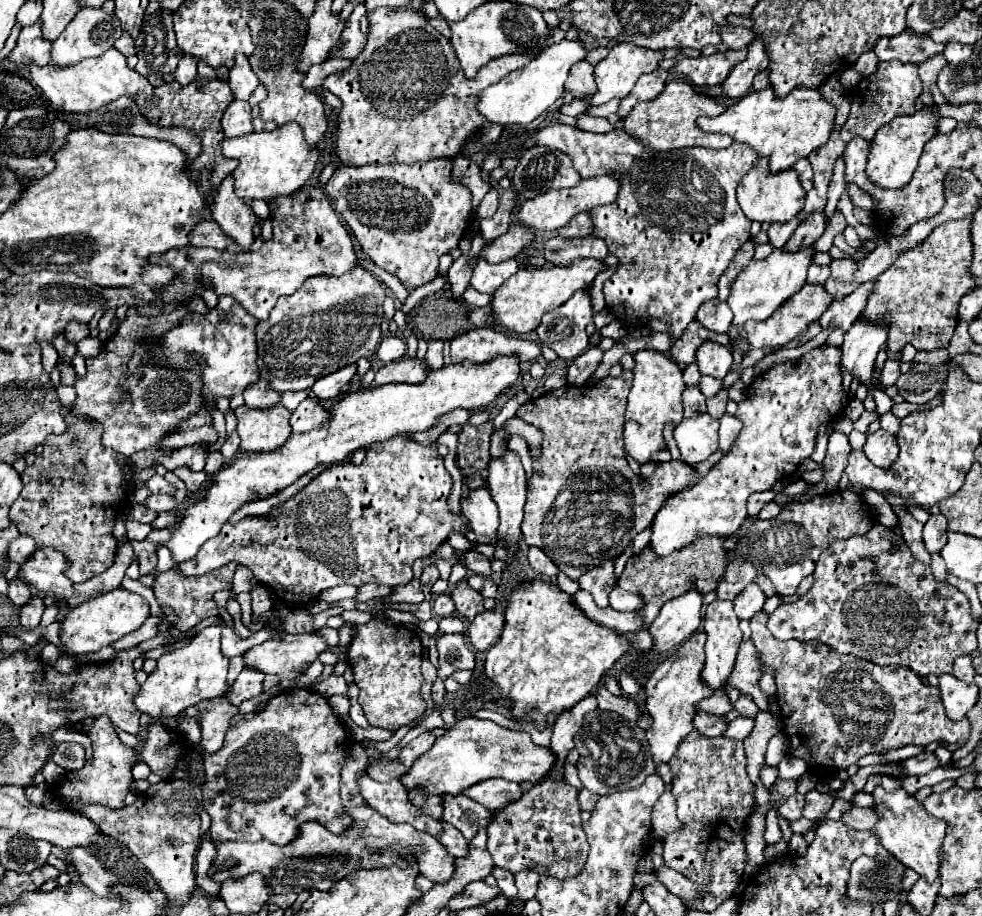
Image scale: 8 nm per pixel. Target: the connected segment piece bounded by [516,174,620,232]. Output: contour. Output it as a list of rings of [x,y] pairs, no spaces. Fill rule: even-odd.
[[[596,176],[596,178],[584,178],[578,186],[574,188],[564,188],[564,190],[548,190],[546,194],[540,194],[532,200],[526,200],[522,208],[516,212],[516,222],[534,230],[534,232],[546,232],[546,230],[558,230],[568,224],[576,214],[580,212],[590,212],[596,206],[606,206],[616,202],[616,192],[620,190],[620,180],[614,176]]]

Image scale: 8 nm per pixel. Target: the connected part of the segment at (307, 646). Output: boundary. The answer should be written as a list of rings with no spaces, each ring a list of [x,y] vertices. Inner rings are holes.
[[[284,634],[244,654],[246,666],[280,678],[296,678],[328,648],[318,634]]]

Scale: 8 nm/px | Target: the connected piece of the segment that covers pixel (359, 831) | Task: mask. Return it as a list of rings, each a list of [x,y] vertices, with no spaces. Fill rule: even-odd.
[[[352,806],[344,808],[344,812],[352,818],[352,830],[348,834],[332,834],[326,826],[320,826],[320,822],[306,822],[300,826],[300,838],[294,838],[288,842],[288,846],[276,846],[272,842],[224,842],[216,844],[218,856],[214,866],[220,866],[226,858],[236,858],[240,864],[232,870],[220,870],[212,878],[216,882],[224,882],[230,878],[242,878],[252,872],[260,872],[264,876],[274,874],[274,886],[272,890],[276,894],[286,894],[286,892],[304,892],[304,890],[328,890],[334,882],[342,880],[344,876],[352,874],[354,870],[370,868],[370,866],[390,866],[390,864],[400,864],[402,858],[398,856],[400,850],[404,852],[420,852],[418,866],[420,874],[430,878],[432,882],[448,882],[454,874],[454,856],[448,854],[448,850],[430,834],[418,832],[410,824],[396,824],[378,814],[370,806]],[[374,848],[384,848],[386,852],[372,854]]]

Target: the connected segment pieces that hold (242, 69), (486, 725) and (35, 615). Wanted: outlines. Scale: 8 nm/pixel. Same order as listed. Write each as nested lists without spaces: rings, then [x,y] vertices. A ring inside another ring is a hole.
[[[236,54],[236,64],[230,70],[228,82],[236,100],[248,100],[254,88],[260,84],[248,64],[248,58],[244,58],[244,54]]]
[[[464,718],[440,736],[426,754],[416,758],[400,782],[406,790],[418,788],[424,794],[462,794],[462,790],[488,778],[538,782],[550,772],[554,762],[556,756],[548,748],[536,746],[524,732],[512,732],[490,720]]]
[[[34,594],[32,600],[28,604],[22,606],[22,612],[20,612],[20,622],[22,626],[34,630],[38,624],[40,624],[40,618],[42,618],[42,612],[44,612],[44,600],[40,594]]]

